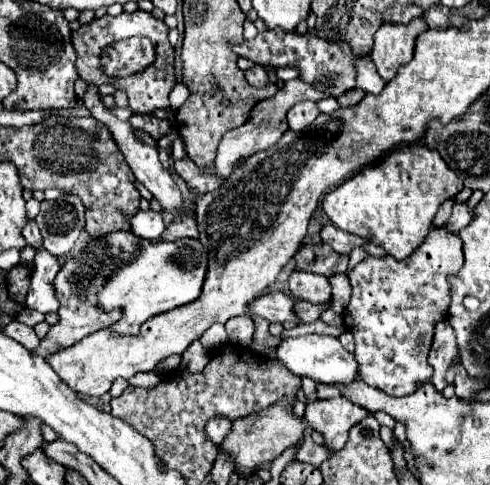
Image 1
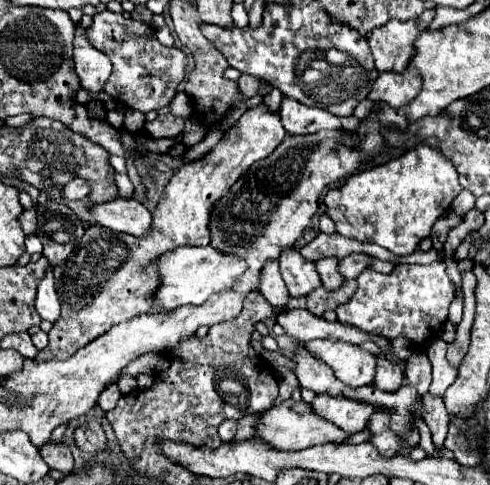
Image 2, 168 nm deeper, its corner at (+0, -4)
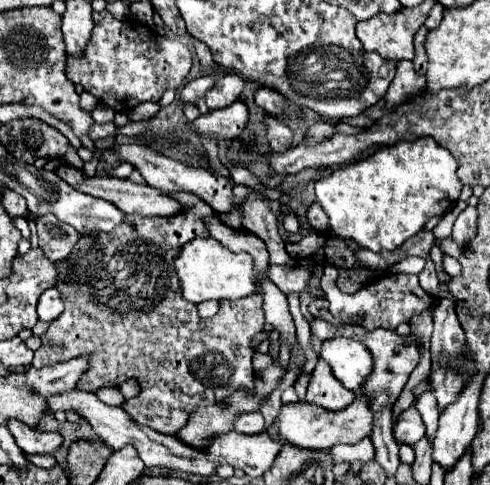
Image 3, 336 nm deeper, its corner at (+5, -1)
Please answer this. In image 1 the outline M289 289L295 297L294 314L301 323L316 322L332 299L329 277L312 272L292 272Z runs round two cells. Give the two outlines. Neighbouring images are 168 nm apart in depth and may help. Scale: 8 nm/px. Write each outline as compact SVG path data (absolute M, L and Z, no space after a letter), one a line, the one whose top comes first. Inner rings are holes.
M295 270L289 279L289 289L296 300L321 307L329 307L332 299L329 277L321 274Z
M295 300L293 311L300 323L309 323L320 319L320 314L325 311L325 307L309 304L302 300Z

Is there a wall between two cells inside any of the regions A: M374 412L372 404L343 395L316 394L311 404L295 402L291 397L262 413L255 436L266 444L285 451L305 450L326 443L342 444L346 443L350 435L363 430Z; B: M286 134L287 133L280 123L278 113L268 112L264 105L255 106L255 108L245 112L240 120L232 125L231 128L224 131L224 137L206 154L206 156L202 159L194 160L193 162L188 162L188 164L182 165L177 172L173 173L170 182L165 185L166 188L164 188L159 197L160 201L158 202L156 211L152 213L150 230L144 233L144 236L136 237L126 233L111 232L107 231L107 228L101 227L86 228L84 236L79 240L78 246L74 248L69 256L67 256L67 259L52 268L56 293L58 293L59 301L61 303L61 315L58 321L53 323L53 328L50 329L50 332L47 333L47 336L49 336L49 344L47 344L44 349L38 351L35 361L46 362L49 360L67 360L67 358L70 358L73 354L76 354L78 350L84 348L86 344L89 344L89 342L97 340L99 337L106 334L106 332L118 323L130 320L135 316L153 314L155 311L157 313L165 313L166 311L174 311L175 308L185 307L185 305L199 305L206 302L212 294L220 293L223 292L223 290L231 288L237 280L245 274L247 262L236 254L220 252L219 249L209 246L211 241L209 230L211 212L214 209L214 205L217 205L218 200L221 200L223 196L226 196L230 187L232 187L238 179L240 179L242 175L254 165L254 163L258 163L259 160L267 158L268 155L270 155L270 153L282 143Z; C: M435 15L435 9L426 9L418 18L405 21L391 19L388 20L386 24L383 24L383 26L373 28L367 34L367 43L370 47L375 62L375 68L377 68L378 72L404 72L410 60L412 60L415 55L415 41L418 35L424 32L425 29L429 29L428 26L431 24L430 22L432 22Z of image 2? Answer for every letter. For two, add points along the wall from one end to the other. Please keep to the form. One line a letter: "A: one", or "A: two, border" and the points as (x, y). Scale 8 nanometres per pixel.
A: two, border (311, 404), (311, 407), (319, 415), (329, 419), (351, 434)
B: two, border (208, 246), (179, 245), (166, 251), (156, 261), (159, 281), (154, 307), (166, 310)
C: one

